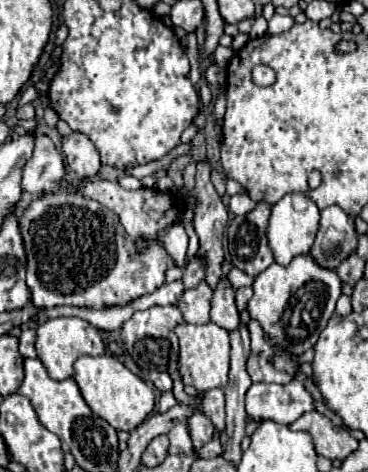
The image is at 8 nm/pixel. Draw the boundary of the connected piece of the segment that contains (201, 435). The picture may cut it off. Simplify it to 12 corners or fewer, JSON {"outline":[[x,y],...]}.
{"outline":[[201,411],[187,419],[195,449],[211,441],[215,427]]}

